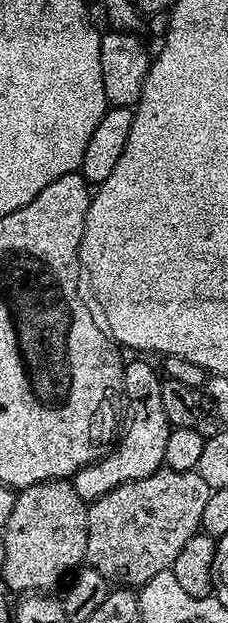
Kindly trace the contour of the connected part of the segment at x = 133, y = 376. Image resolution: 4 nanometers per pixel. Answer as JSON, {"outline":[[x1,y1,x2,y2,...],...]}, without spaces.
{"outline":[[128,359,123,366,122,395,125,397,125,408,131,411,127,433,122,433,121,439,110,451,100,456,98,460,94,460,93,463,86,464,70,477,73,490,77,490,79,497,88,502,101,498,109,490,125,482,137,482,141,478,149,478,149,474,164,467,165,446,169,443,172,426,165,418,165,410,161,406,161,376,156,365,154,368,147,361,150,359,131,359]]}

